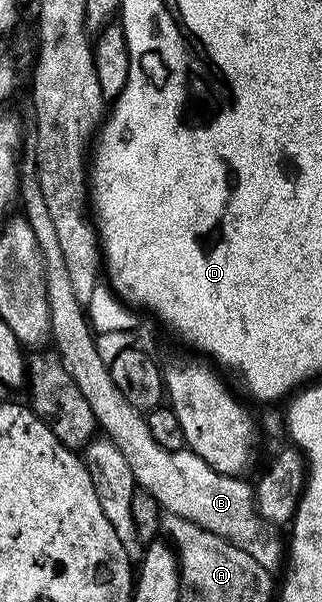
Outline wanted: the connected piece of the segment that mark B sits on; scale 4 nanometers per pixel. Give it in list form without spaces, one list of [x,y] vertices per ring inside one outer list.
[[[32,160],[22,161],[19,166],[19,202],[25,205],[23,217],[31,224],[31,232],[35,232],[35,240],[39,240],[39,248],[45,261],[52,345],[57,345],[57,356],[75,380],[79,392],[83,392],[87,404],[91,404],[91,412],[97,417],[100,429],[113,439],[119,452],[127,456],[127,464],[131,464],[133,479],[138,487],[142,491],[145,489],[166,510],[166,515],[199,524],[199,528],[215,532],[215,536],[247,552],[247,556],[251,556],[251,560],[255,560],[255,564],[259,564],[264,570],[280,571],[287,550],[283,545],[283,538],[273,531],[276,529],[257,513],[254,487],[250,483],[248,486],[244,477],[221,475],[188,448],[159,448],[159,444],[151,440],[151,428],[147,428],[145,414],[132,406],[123,396],[123,392],[119,392],[119,388],[115,388],[107,358],[101,355],[101,350],[97,347],[98,339],[89,325],[86,311],[82,303],[75,300],[71,280],[67,277],[67,264],[63,264],[63,252],[60,251],[59,240],[55,237],[55,224],[51,221],[47,204],[43,202],[43,192],[39,188],[37,164]]]

